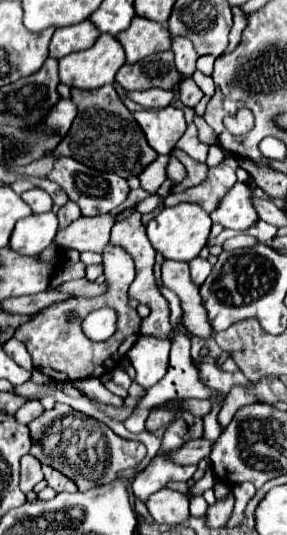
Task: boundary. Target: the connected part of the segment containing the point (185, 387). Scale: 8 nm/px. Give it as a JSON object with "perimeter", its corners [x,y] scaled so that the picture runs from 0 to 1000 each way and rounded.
{"perimeter":[[[610,619],[610,637],[596,645],[596,667],[589,667],[589,693],[582,701],[561,708],[561,716],[547,716],[509,729],[509,738],[491,748],[491,753],[477,757],[477,768],[470,776],[456,776],[449,787],[436,787],[436,802],[456,806],[456,809],[498,809],[505,806],[505,783],[519,776],[519,764],[533,757],[554,757],[554,753],[575,753],[575,750],[596,750],[596,746],[659,746],[659,742],[679,742],[679,746],[728,746],[742,727],[714,723],[693,705],[686,705],[686,690],[666,682],[666,664],[659,664],[659,649],[666,649],[666,637],[617,622]]]}

